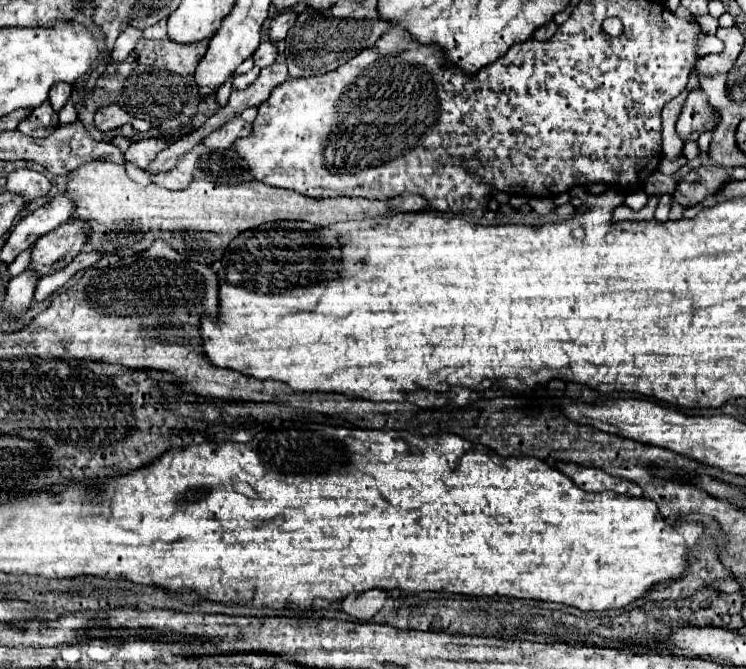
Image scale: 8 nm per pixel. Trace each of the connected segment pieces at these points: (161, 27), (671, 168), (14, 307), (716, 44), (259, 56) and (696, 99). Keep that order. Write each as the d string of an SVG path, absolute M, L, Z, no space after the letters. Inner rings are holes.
M162 18L158 24L154 24L154 26L150 26L150 28L144 28L144 38L166 38L168 34L166 34L166 18Z
M680 156L678 160L673 161L672 163L664 163L665 165L662 166L662 160L660 161L660 166L658 166L658 171L664 174L671 176L676 173L680 168L688 164L689 160L685 156Z
M26 268L20 276L12 278L8 284L8 296L4 302L4 310L8 310L12 316L18 312L24 312L34 298L34 290L38 282L40 282L40 274L34 268Z
M702 34L700 36L700 42L698 42L698 56L706 56L706 54L720 54L724 50L724 42L718 38L718 36L708 36L708 34ZM700 46L702 46L702 52L700 52Z
M264 40L264 42L260 42L258 50L254 52L254 64L260 66L260 68L266 68L266 66L274 64L276 56L278 56L278 50L276 50L274 42L272 40Z
M690 92L676 122L676 132L682 142L698 140L698 136L710 128L710 120L714 120L714 114L706 96L702 92Z

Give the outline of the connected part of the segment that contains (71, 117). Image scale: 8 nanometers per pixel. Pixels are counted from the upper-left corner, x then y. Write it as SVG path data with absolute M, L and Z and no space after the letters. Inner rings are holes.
M68 100L68 104L58 112L60 114L60 126L66 126L66 124L72 124L72 122L76 122L76 118L78 118L78 114L76 114L76 108L74 108L74 104L72 104L72 100Z

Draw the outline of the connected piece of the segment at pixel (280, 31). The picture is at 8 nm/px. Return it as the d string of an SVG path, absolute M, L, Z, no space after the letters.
M282 10L278 16L274 16L272 18L272 22L270 22L270 38L274 38L274 40L282 40L284 36L286 36L286 32L288 32L288 28L294 24L294 20L296 20L296 12L294 10Z

